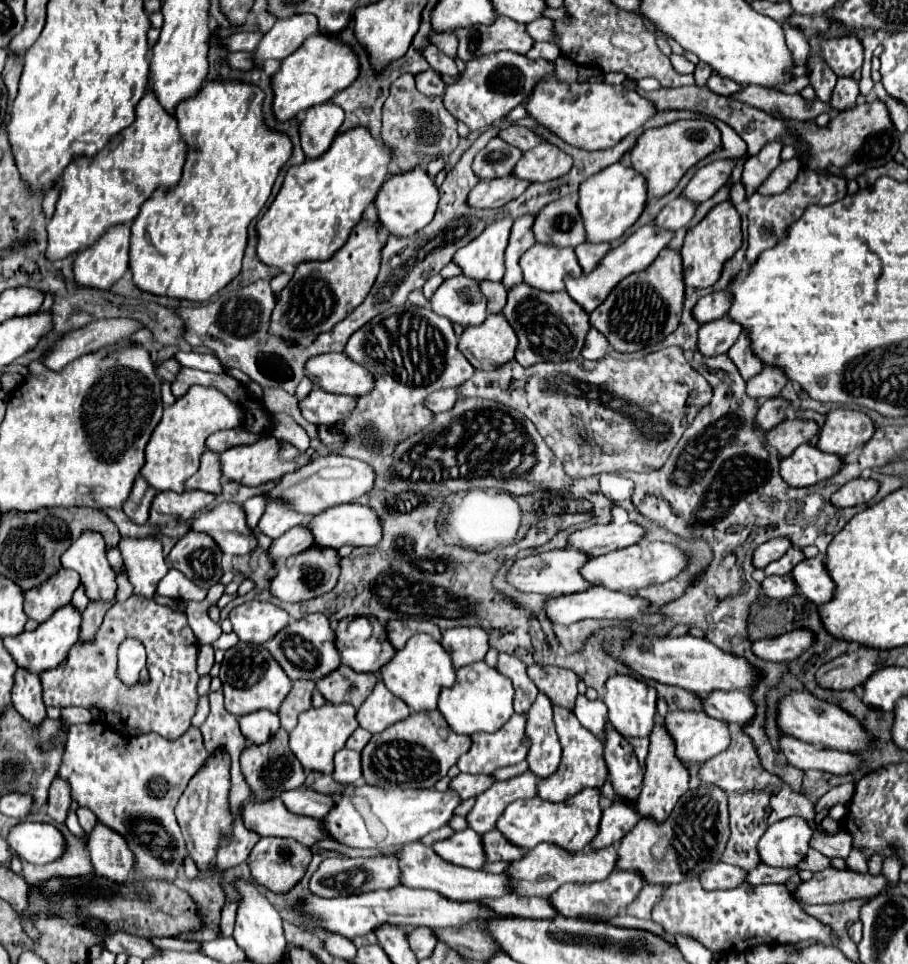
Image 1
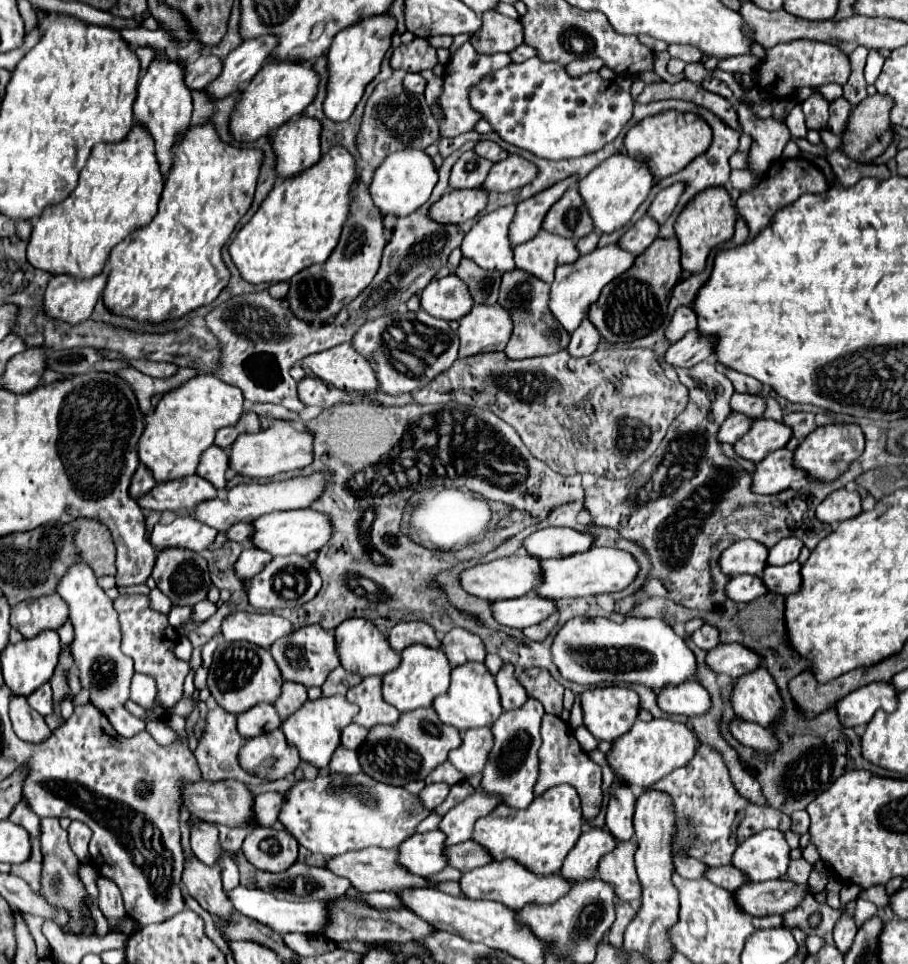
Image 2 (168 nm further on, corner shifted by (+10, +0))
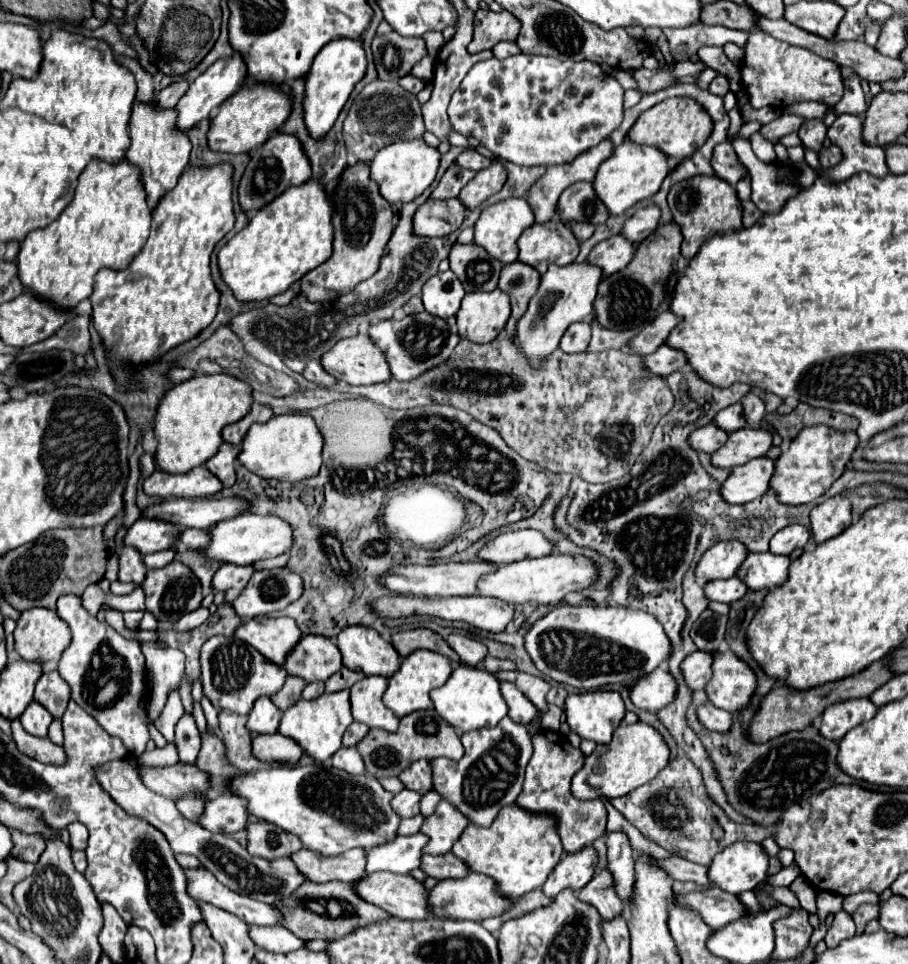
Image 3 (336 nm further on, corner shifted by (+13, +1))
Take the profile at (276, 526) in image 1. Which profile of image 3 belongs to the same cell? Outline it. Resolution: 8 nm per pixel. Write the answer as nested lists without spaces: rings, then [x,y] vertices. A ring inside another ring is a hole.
[[[184,529],[180,535],[180,541],[174,545],[176,551],[186,551],[186,549],[204,549],[210,543],[210,533],[208,531],[198,531],[198,529]]]

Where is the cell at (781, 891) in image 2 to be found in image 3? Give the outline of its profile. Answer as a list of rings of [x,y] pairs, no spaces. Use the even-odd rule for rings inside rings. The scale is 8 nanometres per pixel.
[[[708,887],[700,891],[692,891],[688,895],[676,895],[676,903],[680,905],[694,905],[700,911],[704,921],[712,925],[712,929],[724,929],[728,923],[750,915],[750,909],[740,901],[738,895],[728,893],[720,887]]]

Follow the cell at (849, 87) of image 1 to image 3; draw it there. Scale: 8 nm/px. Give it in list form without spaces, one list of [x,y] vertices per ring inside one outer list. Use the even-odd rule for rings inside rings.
[[[836,115],[834,123],[828,127],[828,139],[838,145],[844,153],[844,161],[829,169],[822,169],[824,176],[838,183],[850,179],[854,173],[866,171],[874,177],[886,177],[886,153],[882,147],[868,147],[860,141],[860,117],[856,115]]]

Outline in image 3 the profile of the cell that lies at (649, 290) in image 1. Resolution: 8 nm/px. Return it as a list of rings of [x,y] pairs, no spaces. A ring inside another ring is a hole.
[[[668,223],[656,229],[652,237],[646,237],[636,251],[636,257],[628,267],[622,271],[608,275],[598,285],[598,295],[594,301],[594,317],[604,329],[612,331],[628,331],[644,327],[646,323],[652,323],[658,315],[660,303],[666,295],[666,283],[672,275],[672,265],[676,259],[676,253],[680,253],[682,235],[676,223]]]

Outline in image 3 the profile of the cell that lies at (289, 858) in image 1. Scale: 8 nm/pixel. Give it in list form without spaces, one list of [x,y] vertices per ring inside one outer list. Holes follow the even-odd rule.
[[[250,823],[248,825],[248,853],[262,859],[292,857],[302,849],[302,843],[296,835],[284,833],[284,829],[272,823]]]

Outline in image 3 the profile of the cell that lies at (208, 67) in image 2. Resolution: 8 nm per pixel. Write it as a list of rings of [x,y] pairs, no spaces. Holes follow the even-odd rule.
[[[182,77],[174,83],[170,83],[168,87],[164,87],[158,95],[156,95],[156,101],[162,105],[162,107],[174,107],[178,103],[178,99],[188,91],[188,81]]]

